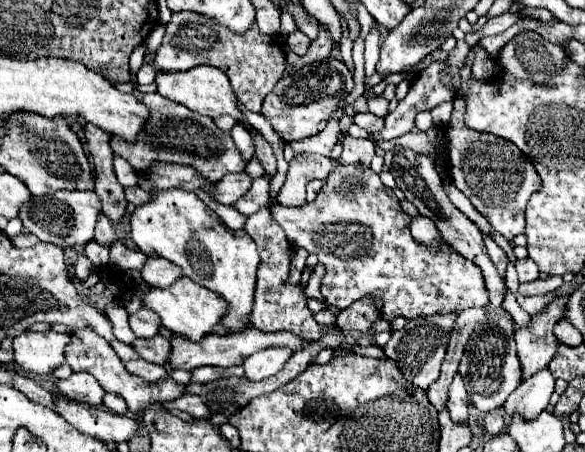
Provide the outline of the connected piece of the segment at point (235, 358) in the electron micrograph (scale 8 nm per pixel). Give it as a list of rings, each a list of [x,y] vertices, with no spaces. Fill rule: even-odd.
[[[246,327],[244,331],[238,333],[230,333],[230,335],[206,335],[200,343],[192,343],[188,339],[182,339],[178,335],[174,335],[172,343],[172,353],[170,353],[170,365],[174,369],[196,369],[202,365],[216,365],[216,367],[232,367],[232,365],[242,365],[242,361],[256,353],[262,351],[266,347],[288,347],[292,353],[300,351],[302,347],[306,347],[306,343],[310,343],[308,339],[302,339],[298,335],[290,335],[290,331],[282,331],[282,333],[264,333],[264,331],[256,331],[254,327]]]

